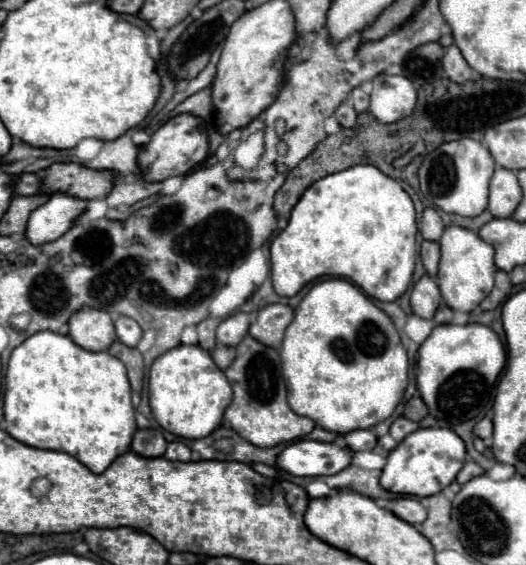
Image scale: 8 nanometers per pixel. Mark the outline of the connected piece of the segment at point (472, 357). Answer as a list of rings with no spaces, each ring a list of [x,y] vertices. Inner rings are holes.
[[[436,325],[418,349],[418,391],[436,419],[458,425],[476,419],[492,399],[498,375],[506,365],[506,353],[498,335],[486,325]]]

